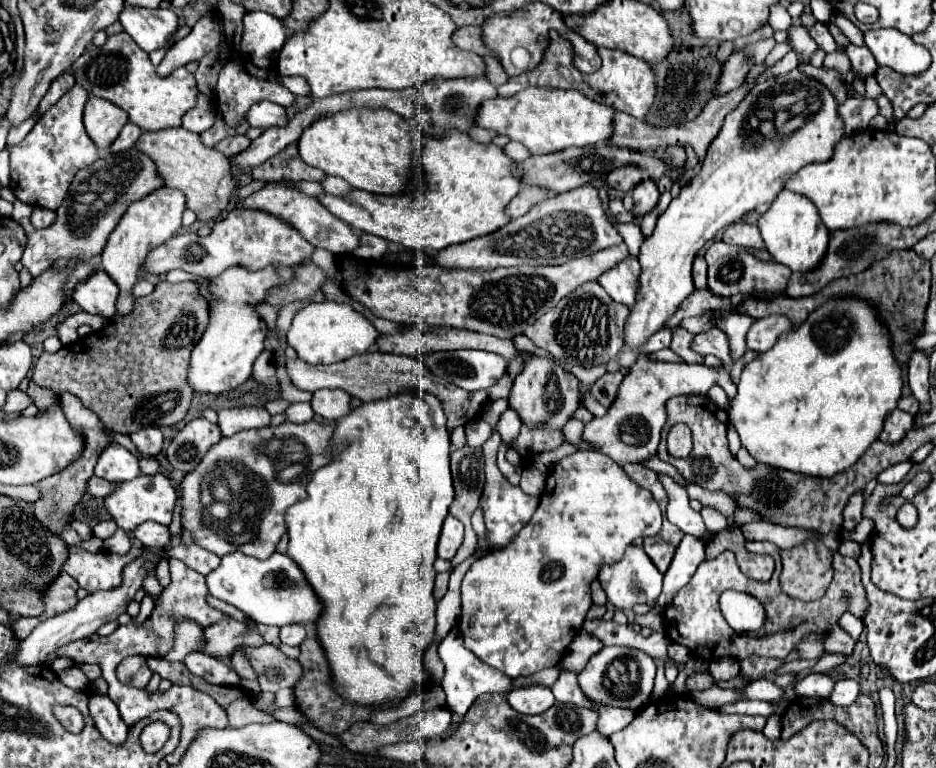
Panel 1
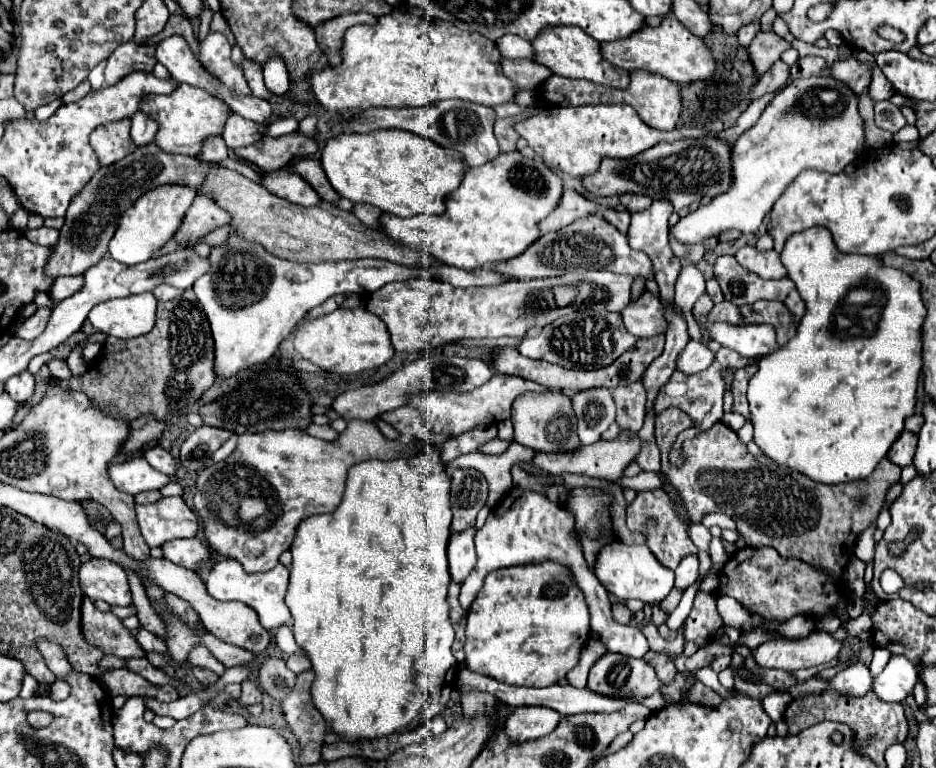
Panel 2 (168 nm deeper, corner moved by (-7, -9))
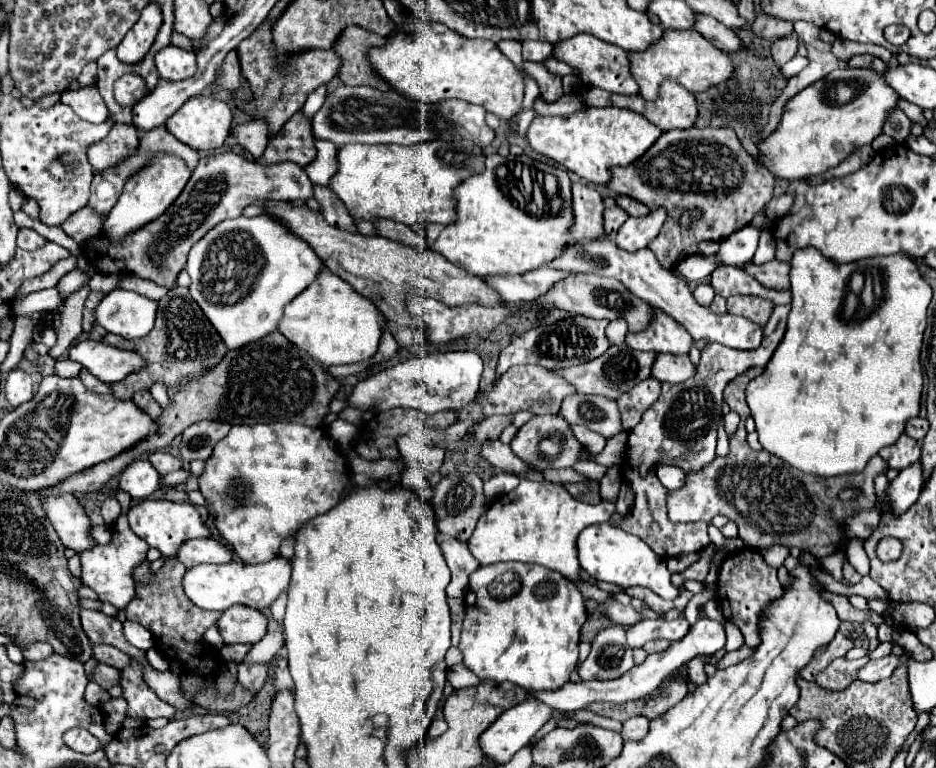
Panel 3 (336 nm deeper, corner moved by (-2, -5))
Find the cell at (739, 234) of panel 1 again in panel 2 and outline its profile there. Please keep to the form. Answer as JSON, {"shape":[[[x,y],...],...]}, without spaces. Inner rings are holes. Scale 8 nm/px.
{"shape":[[[745,245],[737,251],[735,259],[739,261],[741,267],[759,275],[761,279],[783,279],[783,277],[787,277],[787,269],[783,267],[779,253],[775,253],[775,251],[761,253],[755,247]]]}

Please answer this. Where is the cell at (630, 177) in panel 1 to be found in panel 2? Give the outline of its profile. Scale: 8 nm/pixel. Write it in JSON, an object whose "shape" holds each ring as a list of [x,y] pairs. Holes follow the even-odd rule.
{"shape":[[[621,195],[619,197],[619,203],[629,211],[629,213],[637,213],[637,211],[645,211],[649,205],[651,205],[651,199],[649,197],[643,197],[643,195]]]}

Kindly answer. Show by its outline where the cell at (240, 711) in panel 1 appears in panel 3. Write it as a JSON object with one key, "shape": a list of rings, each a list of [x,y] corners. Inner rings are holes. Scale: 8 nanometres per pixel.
{"shape":[[[246,663],[238,665],[238,683],[252,695],[258,695],[266,677],[268,677],[268,665],[246,665]]]}

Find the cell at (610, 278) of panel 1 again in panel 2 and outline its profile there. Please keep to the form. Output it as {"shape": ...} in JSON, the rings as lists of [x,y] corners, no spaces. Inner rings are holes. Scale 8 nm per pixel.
{"shape":[[[645,291],[639,297],[639,301],[629,303],[621,315],[623,315],[625,329],[639,339],[663,335],[669,327],[663,305],[649,291]]]}

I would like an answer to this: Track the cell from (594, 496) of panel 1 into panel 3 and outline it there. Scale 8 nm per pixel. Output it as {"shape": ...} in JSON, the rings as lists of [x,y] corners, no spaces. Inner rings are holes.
{"shape":[[[498,563],[478,567],[470,575],[470,589],[466,593],[466,617],[462,625],[462,639],[458,649],[464,655],[464,665],[478,675],[478,679],[486,681],[510,681],[514,685],[524,687],[526,691],[546,691],[558,689],[570,677],[570,671],[578,663],[578,643],[580,643],[580,627],[586,621],[586,607],[580,589],[564,579],[560,573],[550,571],[538,565],[524,563]],[[500,573],[520,573],[520,587],[512,597],[490,597],[490,585]]]}

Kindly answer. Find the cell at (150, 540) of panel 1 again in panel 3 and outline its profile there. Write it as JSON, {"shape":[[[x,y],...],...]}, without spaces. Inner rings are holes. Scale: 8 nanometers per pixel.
{"shape":[[[212,537],[188,539],[178,547],[176,559],[190,569],[202,563],[228,563],[232,561],[232,551],[226,543],[220,543]]]}

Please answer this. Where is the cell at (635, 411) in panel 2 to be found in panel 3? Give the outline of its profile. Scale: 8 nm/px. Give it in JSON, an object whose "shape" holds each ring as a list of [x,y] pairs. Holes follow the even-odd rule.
{"shape":[[[648,377],[618,397],[616,403],[620,409],[620,421],[624,431],[630,431],[638,425],[642,413],[658,399],[658,395],[660,395],[660,381]]]}

